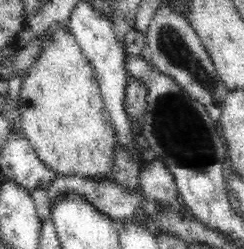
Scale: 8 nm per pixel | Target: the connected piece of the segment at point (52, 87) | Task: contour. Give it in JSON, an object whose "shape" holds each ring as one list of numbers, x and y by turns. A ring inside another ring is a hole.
{"shape":[[53,24,52,29,53,41,25,70,19,92,23,133,52,178,76,175,94,181,110,179,117,138,95,77,95,68,72,32,58,24]]}

